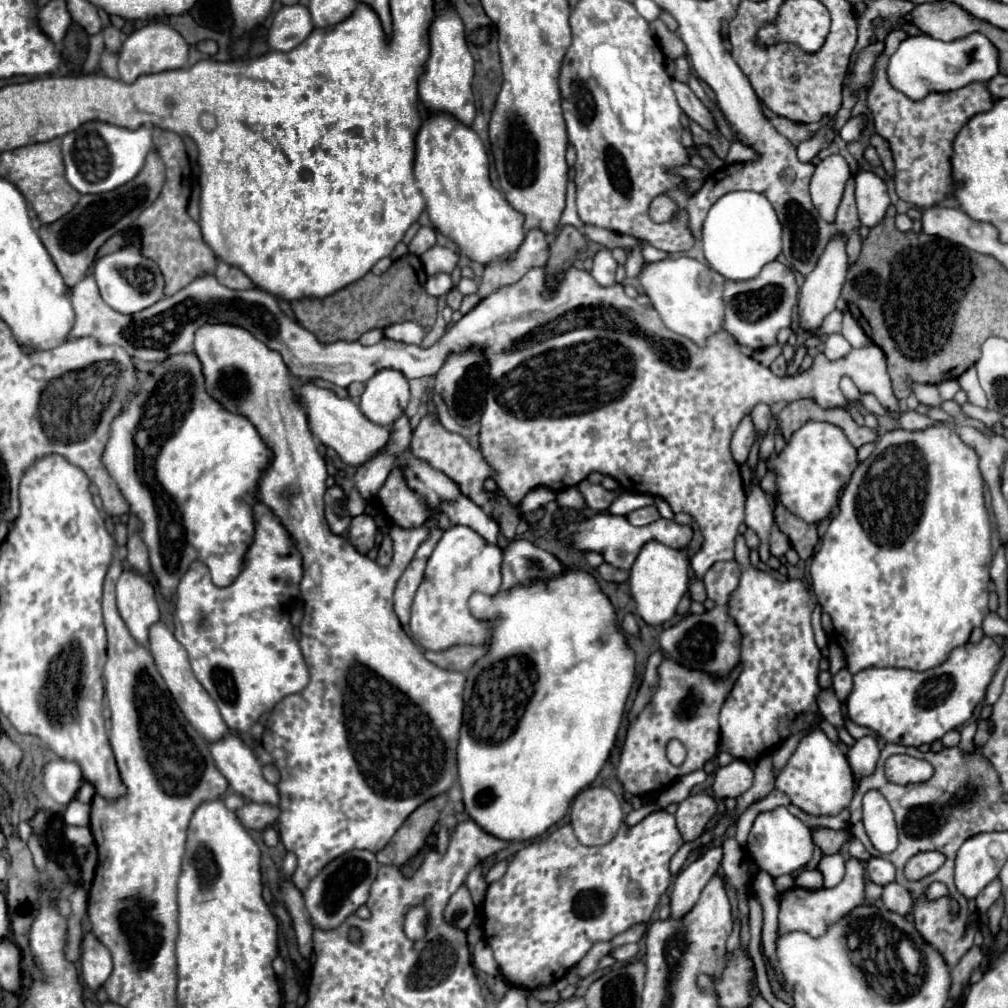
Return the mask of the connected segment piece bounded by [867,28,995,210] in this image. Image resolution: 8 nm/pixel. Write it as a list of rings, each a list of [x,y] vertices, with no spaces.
[[[901,28],[887,34],[885,48],[873,68],[873,82],[867,90],[867,106],[873,114],[875,132],[889,142],[897,170],[897,196],[915,208],[925,210],[955,194],[955,182],[951,174],[953,140],[975,114],[989,112],[995,104],[995,98],[991,96],[987,82],[971,82],[959,90],[931,92],[923,100],[909,100],[903,92],[893,88],[887,78],[889,58],[905,38],[909,38],[909,34]]]

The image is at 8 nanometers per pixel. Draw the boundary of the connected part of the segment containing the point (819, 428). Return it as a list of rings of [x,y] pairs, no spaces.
[[[807,422],[799,428],[783,452],[767,462],[769,470],[777,472],[779,500],[805,522],[819,522],[837,502],[837,494],[857,468],[857,450],[849,444],[841,428],[827,422]]]

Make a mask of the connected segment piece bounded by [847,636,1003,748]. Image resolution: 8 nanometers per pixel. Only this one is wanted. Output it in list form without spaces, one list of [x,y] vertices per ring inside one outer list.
[[[985,636],[979,644],[965,644],[951,652],[949,660],[927,672],[901,668],[865,668],[853,676],[853,690],[847,698],[849,718],[877,732],[877,744],[921,746],[939,740],[945,732],[965,724],[975,706],[985,698],[985,690],[1003,658],[993,638]]]

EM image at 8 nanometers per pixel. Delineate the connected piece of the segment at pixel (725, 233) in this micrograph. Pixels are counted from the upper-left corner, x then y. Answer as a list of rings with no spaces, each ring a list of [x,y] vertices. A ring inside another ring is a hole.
[[[729,192],[721,196],[703,222],[703,252],[710,268],[727,280],[753,280],[761,268],[783,250],[781,224],[771,202],[759,192]]]

